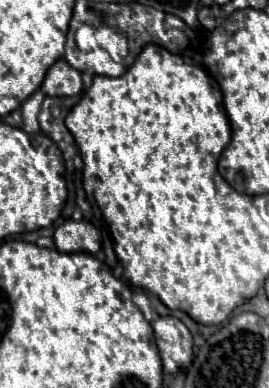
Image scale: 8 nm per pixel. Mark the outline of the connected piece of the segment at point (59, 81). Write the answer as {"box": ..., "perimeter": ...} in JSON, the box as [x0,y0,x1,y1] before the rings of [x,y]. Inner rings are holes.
{"box":[40,58,82,96],"perimeter":[[[60,58],[46,72],[40,90],[48,96],[74,96],[82,90],[80,72],[74,70],[64,58]]]}

